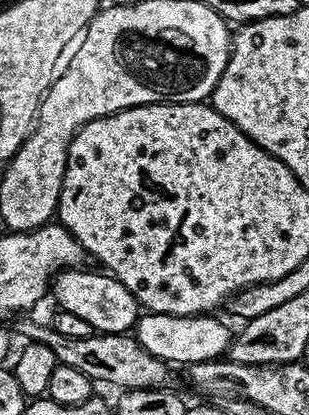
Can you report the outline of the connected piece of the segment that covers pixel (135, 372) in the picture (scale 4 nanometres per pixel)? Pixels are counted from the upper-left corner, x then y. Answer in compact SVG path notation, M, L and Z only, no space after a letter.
M18 320L16 332L21 332L25 336L26 342L38 341L51 351L55 351L58 362L67 367L75 367L75 371L83 371L94 381L105 385L118 385L118 390L127 389L163 389L170 384L169 369L170 362L159 359L151 355L137 341L136 336L124 333L98 333L94 332L91 337L83 339L71 339L71 335L63 335L58 329L53 328L52 324L45 323L40 325L37 321Z

